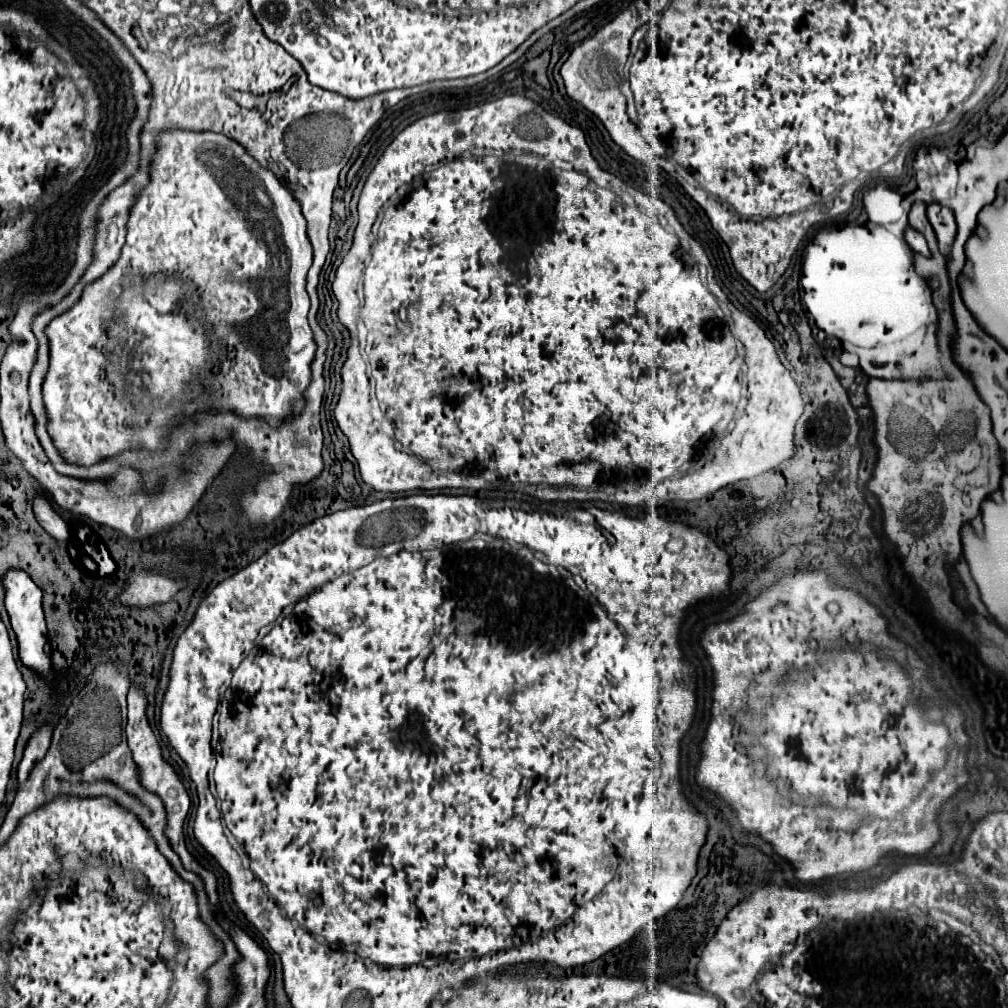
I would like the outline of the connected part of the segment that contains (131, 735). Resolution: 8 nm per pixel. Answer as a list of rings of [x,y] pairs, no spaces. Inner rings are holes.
[[[131,684],[129,688],[129,696],[127,696],[127,702],[129,702],[129,722],[127,722],[127,740],[129,740],[129,748],[133,752],[133,760],[135,764],[139,766],[141,770],[141,782],[145,784],[145,788],[151,788],[153,792],[157,792],[167,808],[167,818],[169,818],[169,824],[167,824],[167,838],[171,840],[171,846],[175,846],[175,852],[179,852],[181,860],[183,860],[183,866],[187,870],[193,870],[197,872],[203,880],[205,880],[205,888],[207,888],[207,894],[209,894],[209,902],[211,905],[219,905],[219,897],[217,893],[217,878],[213,872],[205,870],[185,848],[185,840],[183,840],[183,822],[185,822],[185,816],[187,816],[187,810],[189,810],[189,796],[185,792],[185,786],[181,784],[177,772],[171,768],[169,762],[165,762],[163,754],[161,754],[161,746],[149,726],[149,720],[147,720],[147,694],[141,686],[137,684]]]

